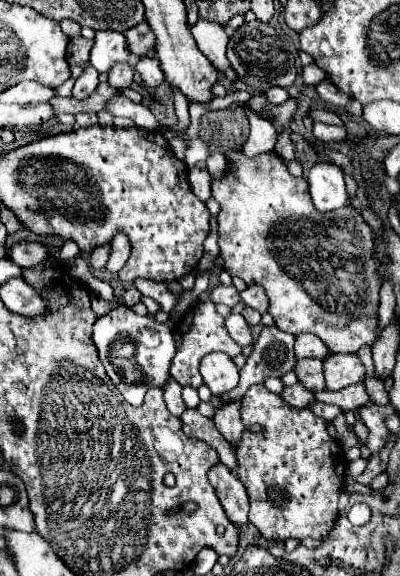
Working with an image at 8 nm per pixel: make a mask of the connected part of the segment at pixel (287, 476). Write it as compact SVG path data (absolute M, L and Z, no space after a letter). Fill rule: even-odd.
M251 385L243 397L243 423L245 431L237 445L239 469L237 475L247 487L249 493L249 521L261 531L261 535L269 541L285 541L285 539L305 539L305 537L321 537L327 535L337 519L337 499L345 481L345 453L341 445L329 437L327 421L313 415L309 409L297 409L287 405L277 393L265 389L265 385ZM251 425L259 425L263 431L249 431Z

